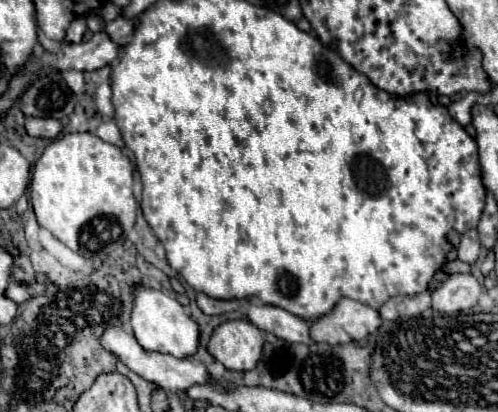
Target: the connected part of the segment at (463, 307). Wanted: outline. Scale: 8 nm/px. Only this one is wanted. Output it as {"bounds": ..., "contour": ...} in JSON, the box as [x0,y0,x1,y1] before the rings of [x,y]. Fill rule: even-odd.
{"bounds":[432,273,482,313],"contour":[[[472,273],[448,275],[432,293],[432,307],[440,313],[470,311],[482,293],[482,285]]]}

